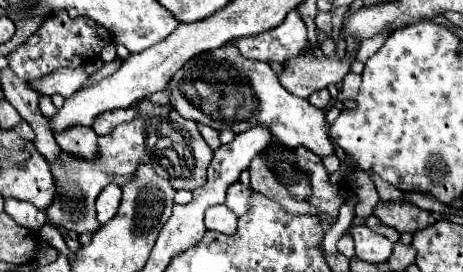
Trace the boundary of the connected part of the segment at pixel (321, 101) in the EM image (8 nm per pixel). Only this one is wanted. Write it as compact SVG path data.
M320 89L320 91L312 93L312 97L308 97L308 101L310 101L314 107L324 109L324 107L330 103L330 93L328 93L328 89Z

